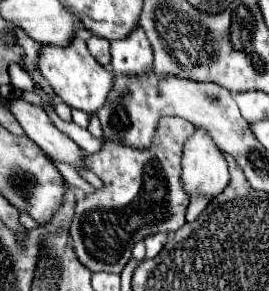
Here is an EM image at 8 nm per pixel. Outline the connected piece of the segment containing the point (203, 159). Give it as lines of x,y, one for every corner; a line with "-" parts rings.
195,128
183,146
181,182
189,196
207,194
211,198
229,184
225,154
201,128

